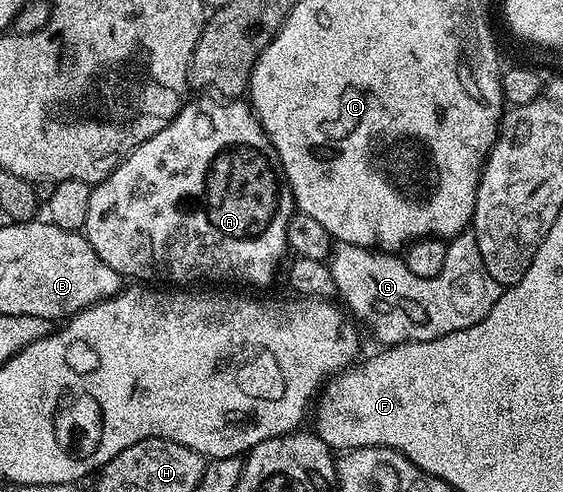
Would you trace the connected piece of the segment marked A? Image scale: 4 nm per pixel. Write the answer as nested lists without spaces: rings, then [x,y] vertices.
[[[193,96],[167,127],[132,150],[107,179],[92,186],[90,207],[86,211],[86,223],[82,232],[88,238],[90,247],[94,247],[96,254],[125,278],[136,277],[132,279],[140,283],[173,281],[176,284],[173,286],[176,287],[192,287],[195,286],[192,285],[195,281],[233,281],[236,285],[268,285],[275,279],[284,253],[289,252],[288,224],[292,221],[294,212],[292,188],[288,185],[288,176],[284,173],[284,168],[280,166],[276,148],[272,146],[272,140],[264,131],[261,118],[252,114],[251,107],[244,99],[208,96],[212,97]]]

